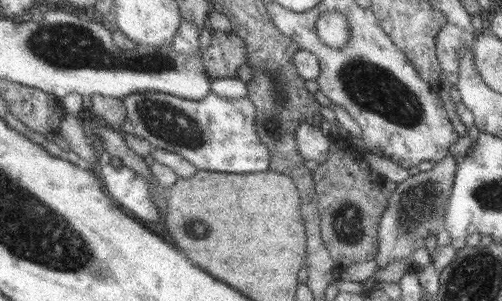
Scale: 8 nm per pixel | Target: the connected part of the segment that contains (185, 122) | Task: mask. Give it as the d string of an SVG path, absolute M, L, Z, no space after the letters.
M143 91L123 99L128 108L124 131L148 140L156 148L184 156L199 170L244 175L271 168L271 151L259 135L257 111L248 96L227 100L212 92L203 100L189 100L164 92Z

